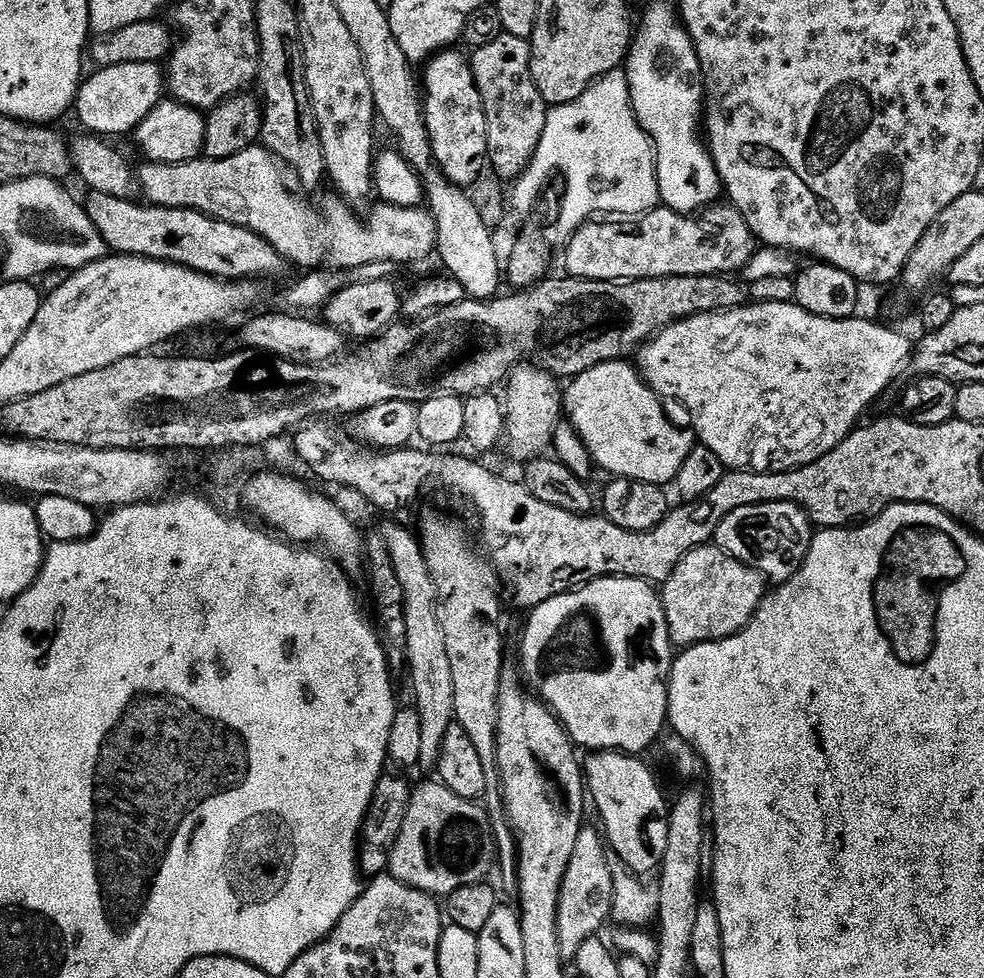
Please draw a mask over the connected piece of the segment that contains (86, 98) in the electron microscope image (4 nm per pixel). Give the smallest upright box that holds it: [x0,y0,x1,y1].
[74,62,166,138]

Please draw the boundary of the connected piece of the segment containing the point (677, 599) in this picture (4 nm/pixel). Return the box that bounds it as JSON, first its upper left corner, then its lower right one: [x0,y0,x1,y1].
[662,543,764,648]

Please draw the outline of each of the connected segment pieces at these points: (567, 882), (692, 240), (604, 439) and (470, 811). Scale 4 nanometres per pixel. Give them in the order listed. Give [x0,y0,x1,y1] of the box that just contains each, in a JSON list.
[[558,826,613,962],[564,202,758,280],[563,360,698,486],[387,782,496,898]]

